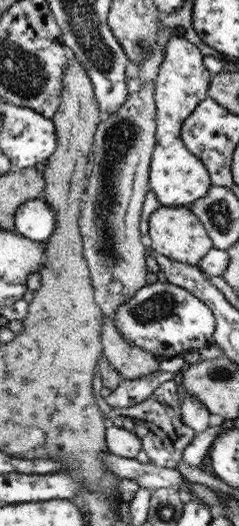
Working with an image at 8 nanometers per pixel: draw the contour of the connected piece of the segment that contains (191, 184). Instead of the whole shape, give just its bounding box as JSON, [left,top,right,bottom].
[149,35,212,206]

